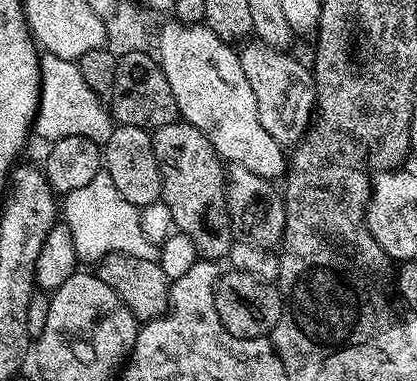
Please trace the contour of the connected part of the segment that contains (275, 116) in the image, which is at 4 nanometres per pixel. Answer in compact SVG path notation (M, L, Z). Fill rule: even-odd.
M256 39L246 40L239 49L243 75L247 75L251 91L255 91L259 123L263 123L267 135L271 135L285 147L292 146L305 136L317 108L317 88L313 82L312 68L306 62L304 65L303 62L296 61L291 54L292 52L276 49Z

